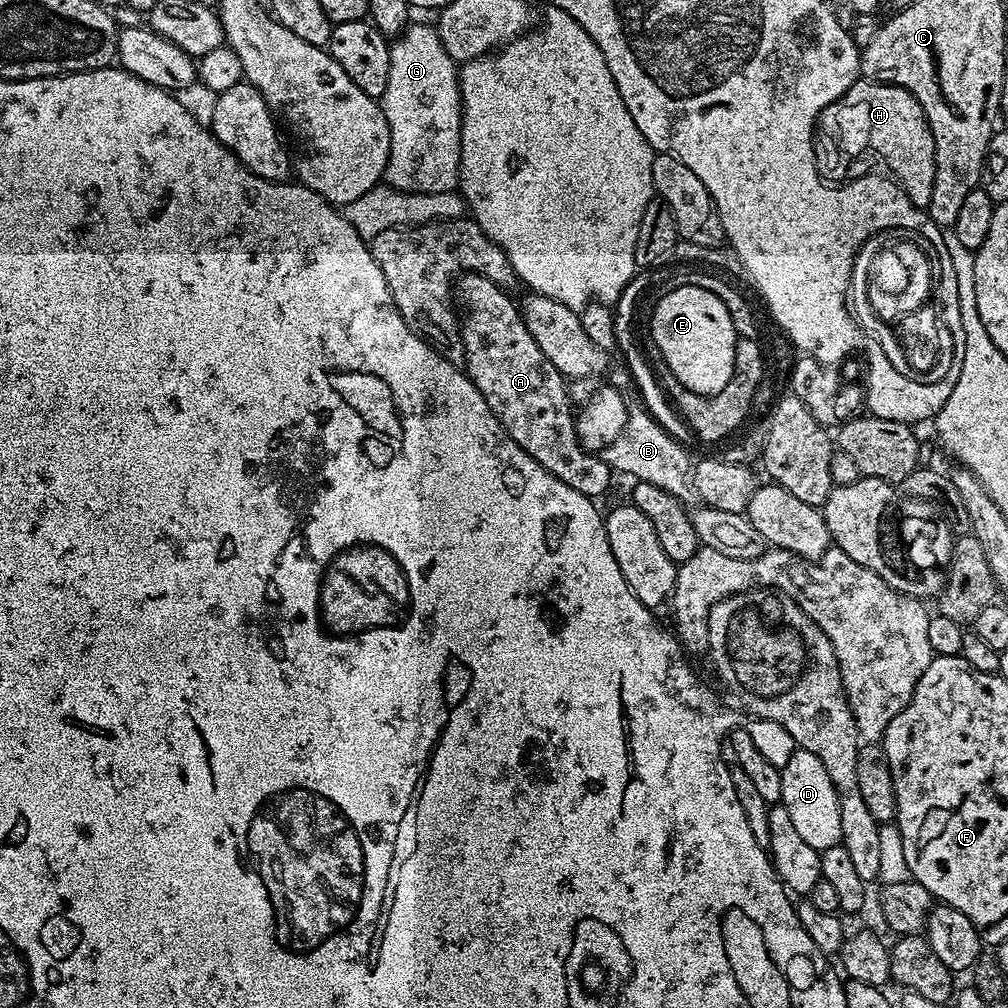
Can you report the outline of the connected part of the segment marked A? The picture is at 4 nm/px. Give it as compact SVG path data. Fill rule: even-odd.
M465 272L455 281L454 296L458 304L460 299L462 309L462 367L474 386L478 386L478 394L486 398L486 406L490 406L506 434L534 462L554 474L554 478L566 482L566 486L574 486L578 494L599 498L611 486L614 473L599 455L585 452L579 444L566 378L538 350L538 342L530 338L517 301L515 304L508 295L499 284L478 272Z

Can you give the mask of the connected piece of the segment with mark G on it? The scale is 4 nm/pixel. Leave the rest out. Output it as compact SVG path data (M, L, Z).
M409 23L391 43L390 78L386 90L379 97L380 108L390 126L390 158L384 171L384 180L403 192L438 194L457 191L460 183L460 139L462 138L462 102L460 101L460 74L457 61L446 54L435 27L429 24Z

